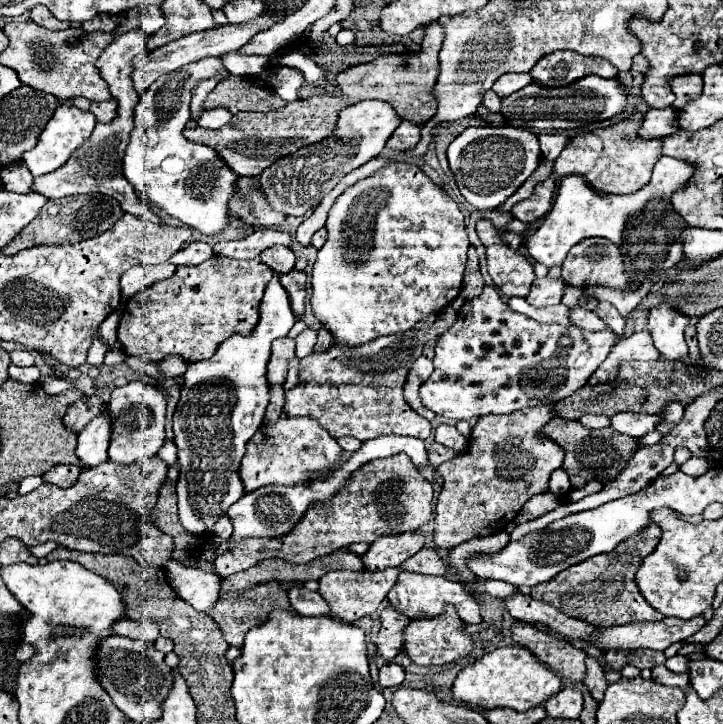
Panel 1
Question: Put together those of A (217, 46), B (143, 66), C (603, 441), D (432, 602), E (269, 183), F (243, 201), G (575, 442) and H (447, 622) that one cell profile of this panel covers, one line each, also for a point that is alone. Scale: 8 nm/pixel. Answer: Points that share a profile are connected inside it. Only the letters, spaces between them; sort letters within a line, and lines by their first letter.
A B
C G
D
E
F
H

